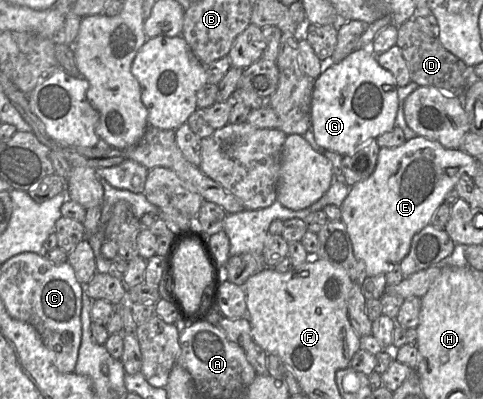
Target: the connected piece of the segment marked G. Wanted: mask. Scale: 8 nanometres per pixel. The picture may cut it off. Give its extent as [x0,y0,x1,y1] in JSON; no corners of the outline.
[310,49,397,156]

